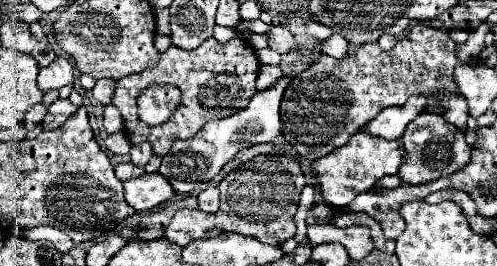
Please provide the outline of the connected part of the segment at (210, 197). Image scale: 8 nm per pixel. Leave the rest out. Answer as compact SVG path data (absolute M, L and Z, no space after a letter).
M209 186L197 198L199 198L197 210L205 212L205 214L215 214L219 210L219 188L217 186Z

